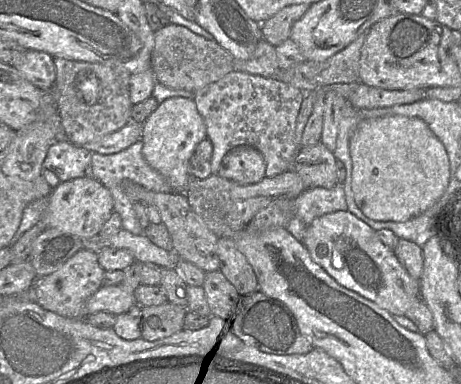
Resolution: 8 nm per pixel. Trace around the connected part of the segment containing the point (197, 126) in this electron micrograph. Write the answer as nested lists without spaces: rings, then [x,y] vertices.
[[[173,97],[164,100],[141,126],[145,160],[167,180],[174,192],[185,193],[191,179],[189,160],[197,145],[207,138],[206,125],[194,99]]]

